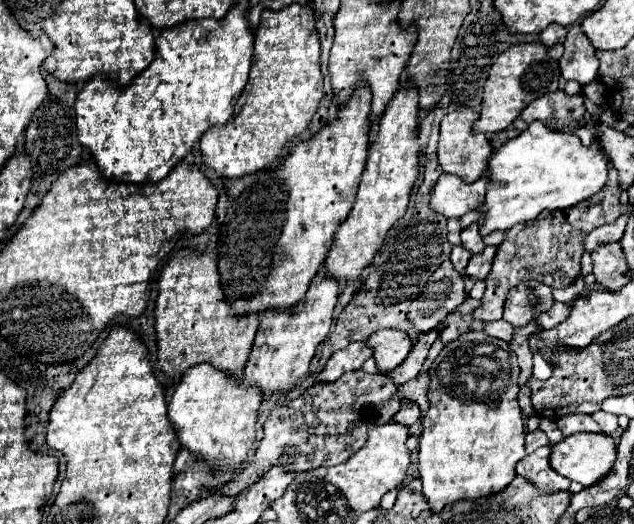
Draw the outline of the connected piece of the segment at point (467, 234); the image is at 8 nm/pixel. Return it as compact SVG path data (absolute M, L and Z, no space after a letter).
M470 224L468 228L462 230L462 246L466 250L470 250L472 254L478 254L484 250L484 242L482 242L482 236L478 232L478 224Z

